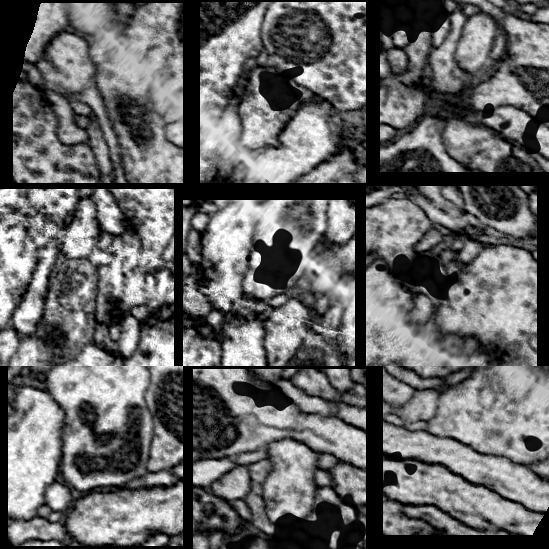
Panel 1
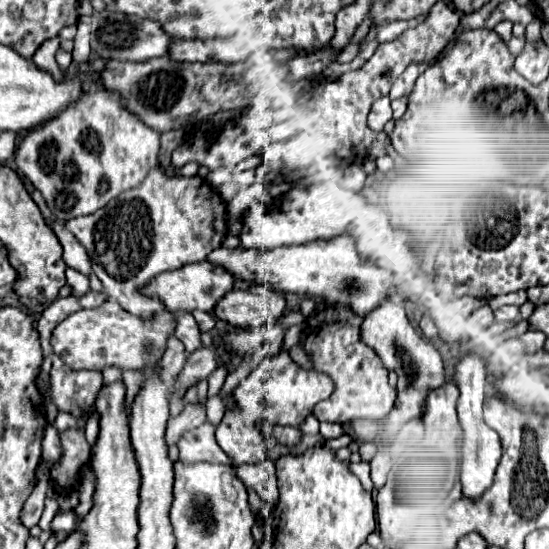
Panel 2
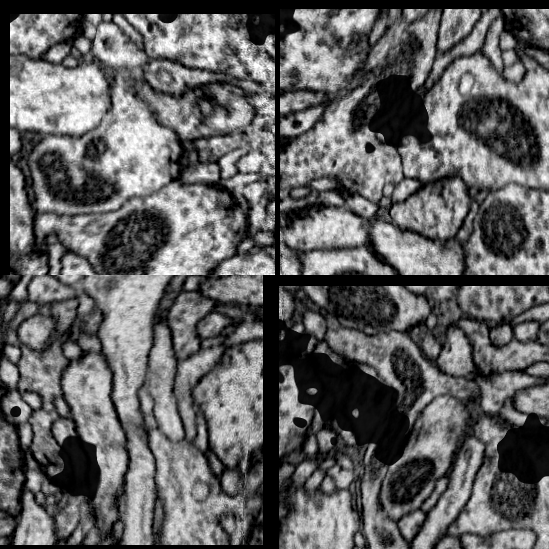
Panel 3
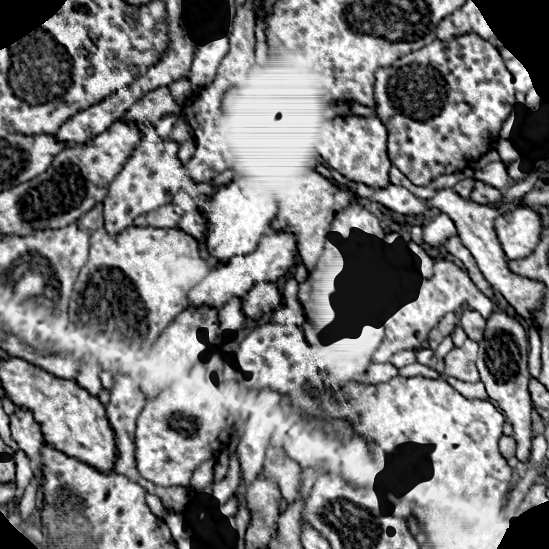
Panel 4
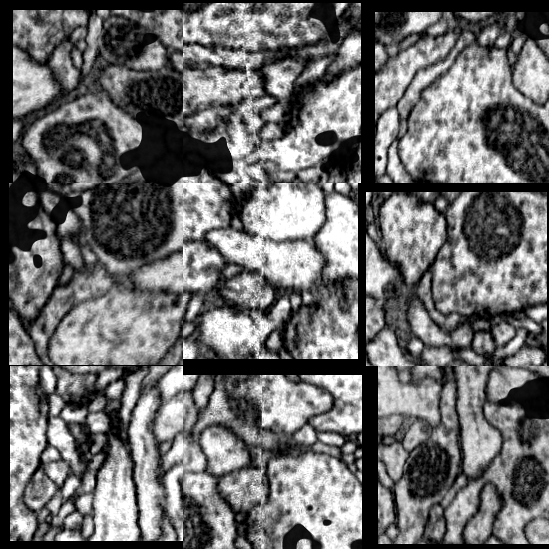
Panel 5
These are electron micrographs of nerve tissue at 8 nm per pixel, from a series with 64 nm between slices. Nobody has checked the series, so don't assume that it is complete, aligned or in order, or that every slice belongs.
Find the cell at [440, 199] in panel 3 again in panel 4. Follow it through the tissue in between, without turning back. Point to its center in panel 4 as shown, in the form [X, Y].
[356, 146]

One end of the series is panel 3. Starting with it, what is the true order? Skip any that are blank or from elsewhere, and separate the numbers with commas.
3, 1, 2, 5, 4

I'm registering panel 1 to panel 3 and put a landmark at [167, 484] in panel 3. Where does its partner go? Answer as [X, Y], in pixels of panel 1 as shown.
[473, 431]

